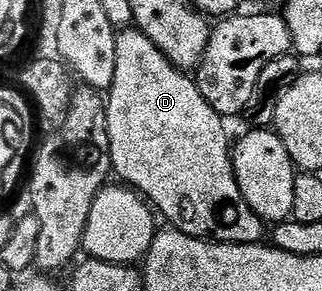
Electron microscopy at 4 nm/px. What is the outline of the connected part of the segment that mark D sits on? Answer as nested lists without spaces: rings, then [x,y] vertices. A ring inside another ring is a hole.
[[[135,27],[121,29],[115,38],[114,52],[114,83],[106,92],[105,114],[107,116],[107,136],[110,138],[110,156],[113,175],[125,185],[132,187],[138,194],[142,195],[154,208],[169,221],[167,222],[173,229],[186,232],[195,238],[206,238],[213,241],[232,242],[234,244],[259,243],[260,238],[265,237],[266,224],[246,204],[242,192],[238,188],[237,178],[234,176],[230,142],[228,146],[228,136],[224,128],[225,119],[223,115],[214,112],[214,108],[206,103],[206,100],[197,90],[195,81],[185,72],[170,64],[157,48],[152,40]]]

